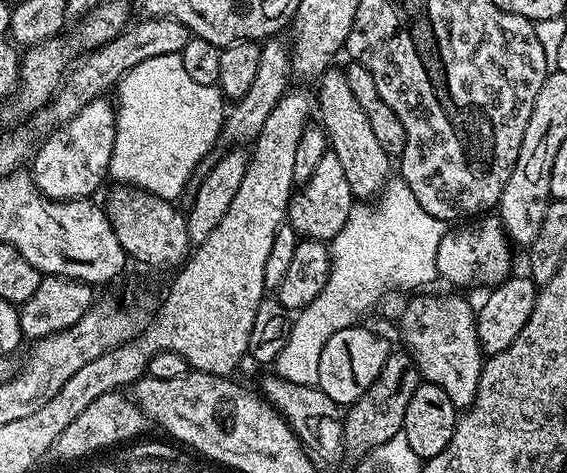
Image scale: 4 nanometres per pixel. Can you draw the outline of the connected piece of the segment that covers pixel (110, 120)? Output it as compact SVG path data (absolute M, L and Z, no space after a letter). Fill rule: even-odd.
M98 98L87 102L75 118L71 118L60 130L48 133L42 139L45 141L41 149L38 152L36 149L31 160L33 185L48 200L84 200L92 197L92 192L101 183L106 183L117 125L114 105L107 101Z

